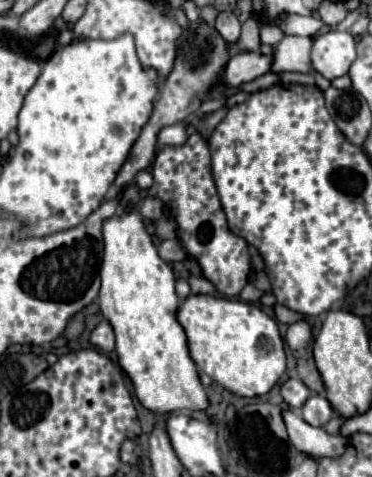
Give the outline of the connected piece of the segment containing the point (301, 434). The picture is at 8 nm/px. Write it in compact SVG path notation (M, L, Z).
M283 411L287 433L291 443L311 459L341 457L345 453L347 439L343 435L329 435L323 427L313 427L303 421L297 411Z

